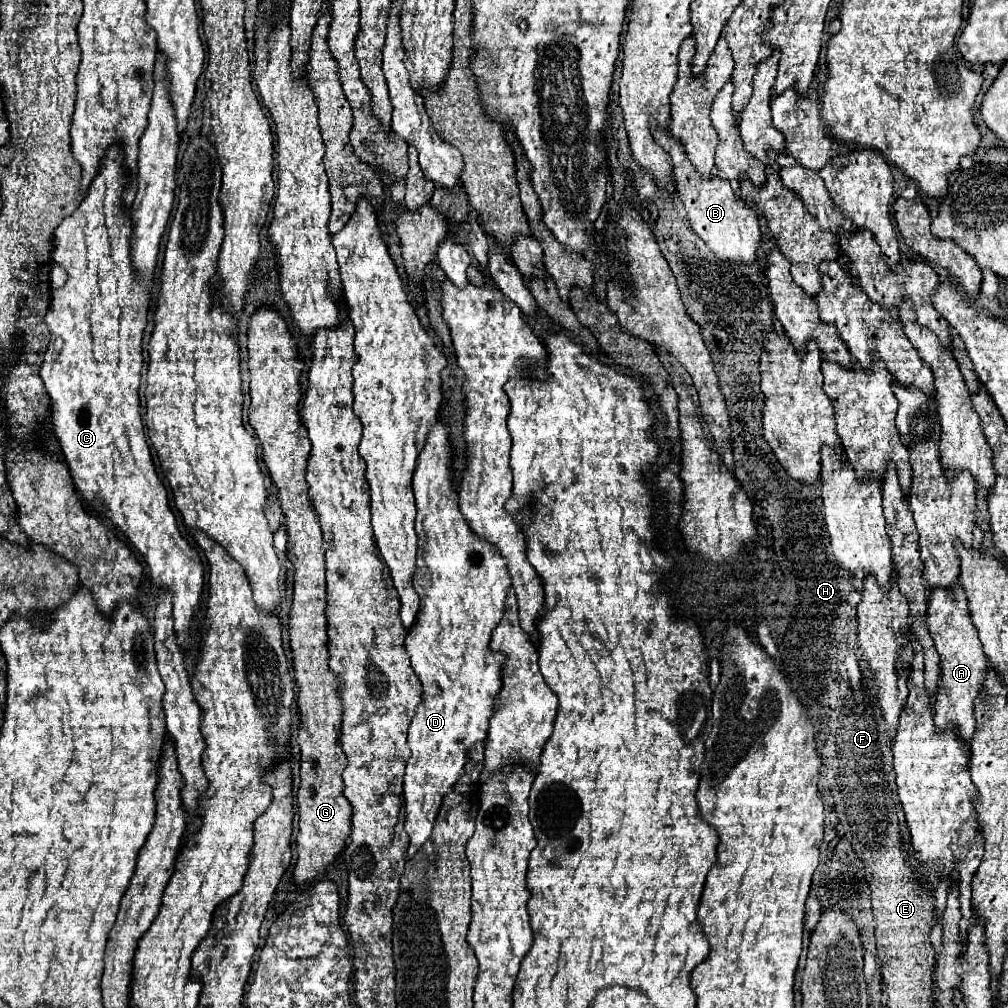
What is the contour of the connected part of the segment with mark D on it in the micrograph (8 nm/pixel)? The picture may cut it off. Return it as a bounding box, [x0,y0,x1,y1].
[403,408,511,856]

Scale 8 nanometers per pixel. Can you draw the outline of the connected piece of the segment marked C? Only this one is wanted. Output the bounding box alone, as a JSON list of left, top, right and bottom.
[41,150,203,648]

